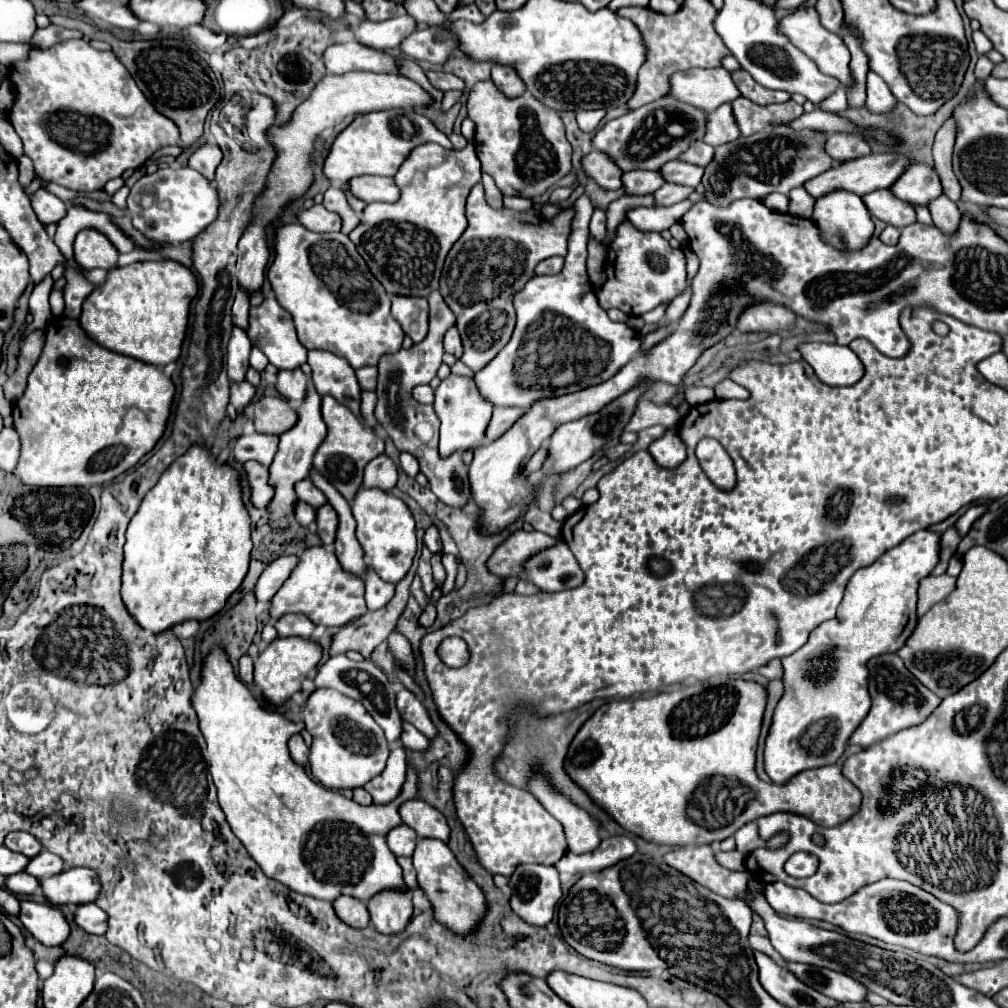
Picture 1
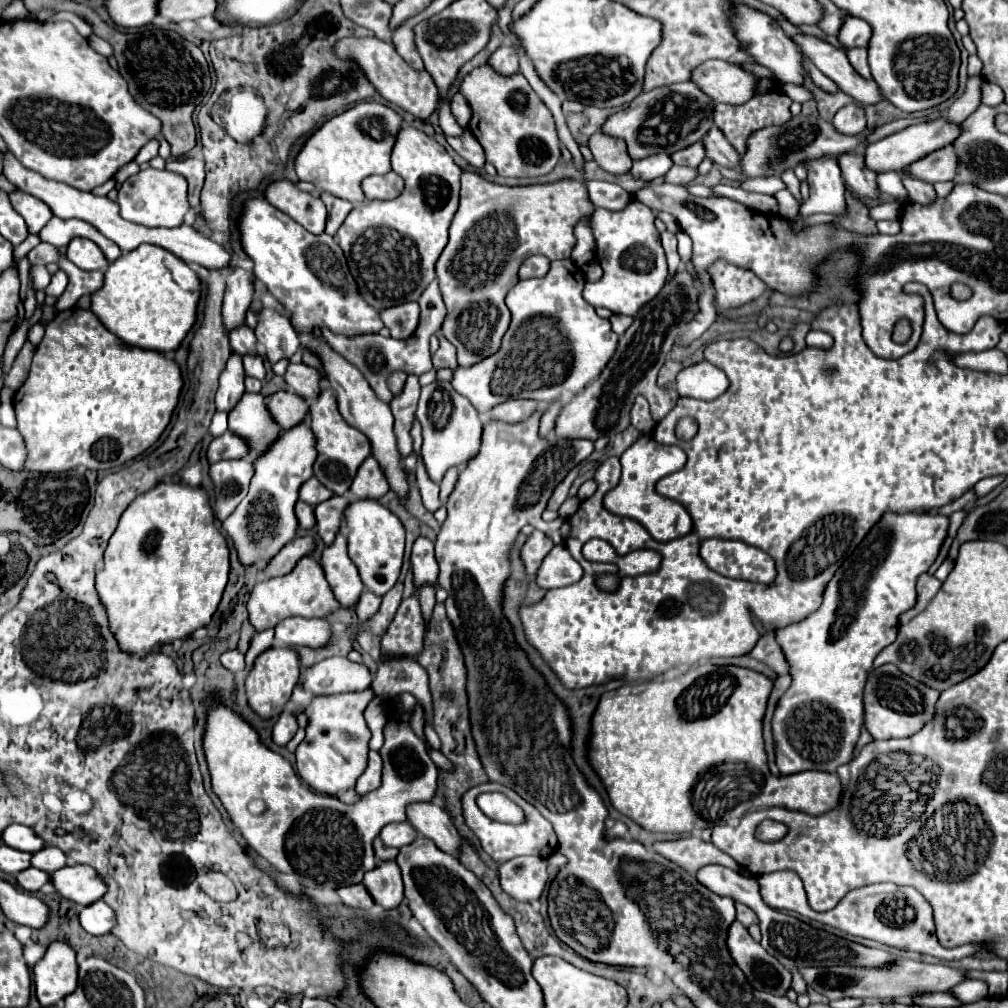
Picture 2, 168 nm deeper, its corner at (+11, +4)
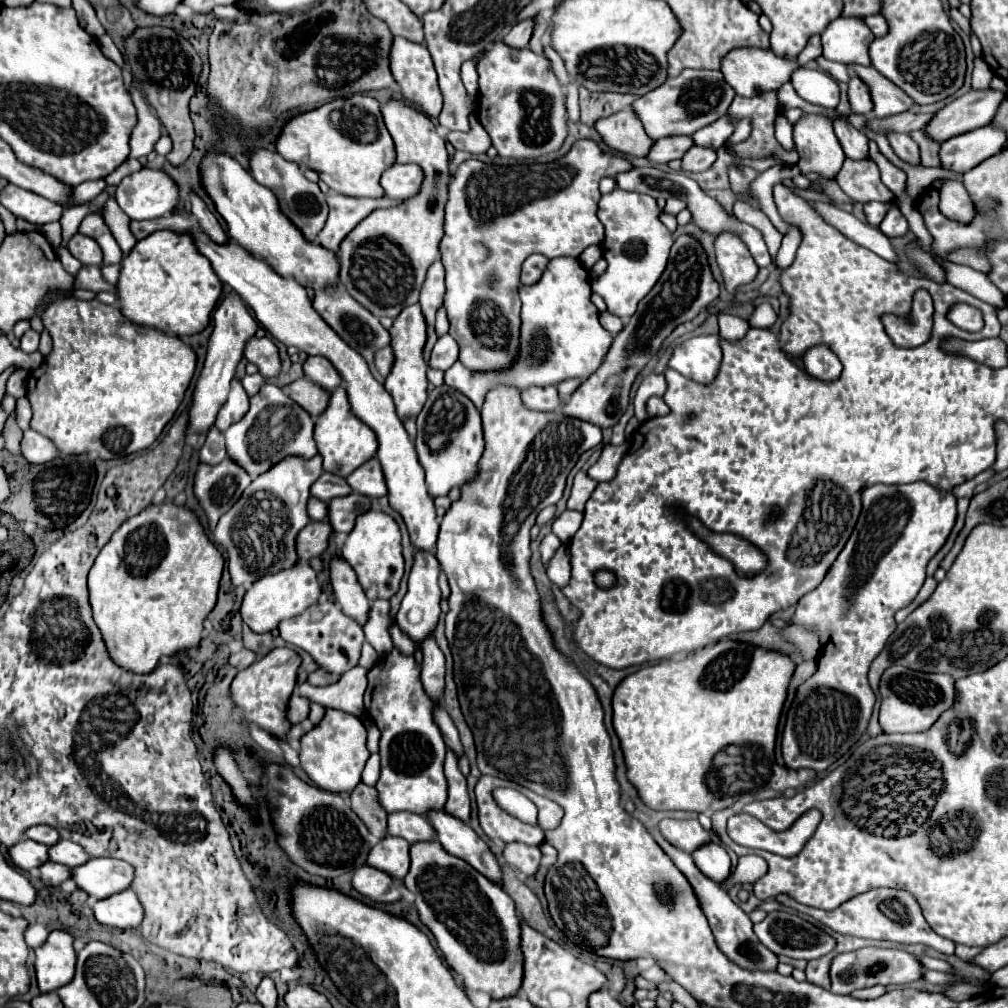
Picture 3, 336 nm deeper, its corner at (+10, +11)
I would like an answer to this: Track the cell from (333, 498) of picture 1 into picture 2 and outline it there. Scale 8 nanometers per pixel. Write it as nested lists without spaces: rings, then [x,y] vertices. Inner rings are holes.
[[[338,534],[334,544],[322,552],[322,568],[338,604],[342,608],[356,606],[364,586],[354,562],[346,554],[346,538],[342,534]]]

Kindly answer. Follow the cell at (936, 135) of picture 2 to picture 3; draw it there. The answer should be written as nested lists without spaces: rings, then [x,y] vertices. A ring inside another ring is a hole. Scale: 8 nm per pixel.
[[[971,89],[963,97],[957,97],[951,103],[947,103],[943,109],[939,109],[923,131],[931,141],[943,143],[953,135],[963,135],[965,131],[985,127],[991,123],[1003,99],[1005,95],[993,89],[985,89],[985,91]]]

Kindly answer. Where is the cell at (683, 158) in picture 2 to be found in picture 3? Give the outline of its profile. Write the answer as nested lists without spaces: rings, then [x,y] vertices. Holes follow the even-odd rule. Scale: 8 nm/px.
[[[727,117],[723,119],[717,119],[715,123],[711,123],[709,127],[703,127],[701,131],[693,133],[693,143],[699,145],[699,147],[709,147],[709,149],[719,149],[725,139],[733,133],[733,123],[729,123]]]

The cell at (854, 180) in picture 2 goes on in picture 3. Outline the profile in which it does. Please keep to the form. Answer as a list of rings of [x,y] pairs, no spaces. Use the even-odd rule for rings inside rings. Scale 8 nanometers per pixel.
[[[835,121],[835,135],[849,159],[867,159],[869,157],[869,139],[855,127],[845,121]]]

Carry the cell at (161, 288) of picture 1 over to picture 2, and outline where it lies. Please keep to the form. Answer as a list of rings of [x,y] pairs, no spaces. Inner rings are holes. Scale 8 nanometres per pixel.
[[[142,244],[110,264],[104,286],[92,294],[92,312],[126,344],[170,352],[194,326],[200,292],[200,278],[184,260],[160,246]]]

